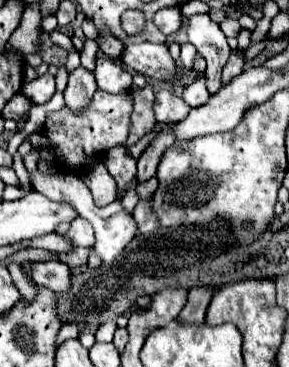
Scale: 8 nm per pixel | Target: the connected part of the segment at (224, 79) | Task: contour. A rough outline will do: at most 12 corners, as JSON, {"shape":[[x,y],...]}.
{"shape":[[235,51],[223,67],[221,85],[243,71],[243,57]]}

